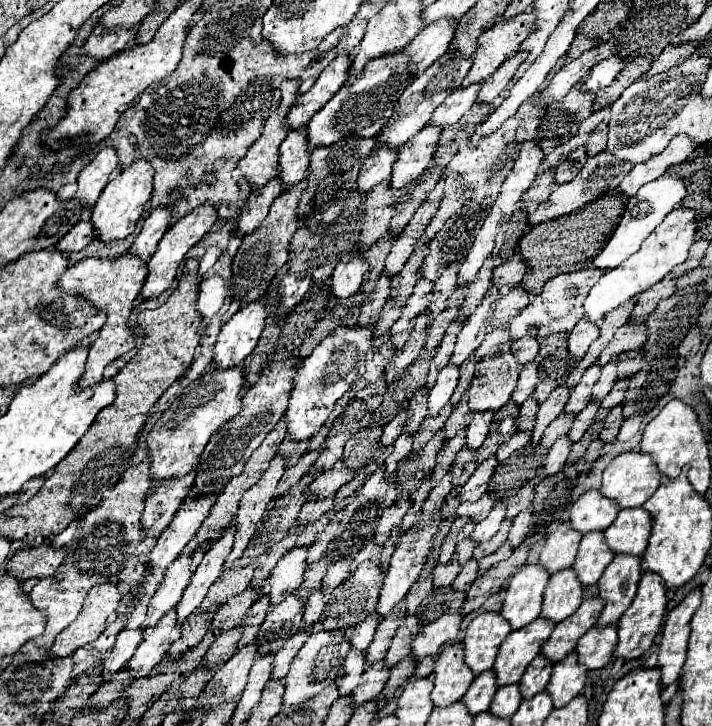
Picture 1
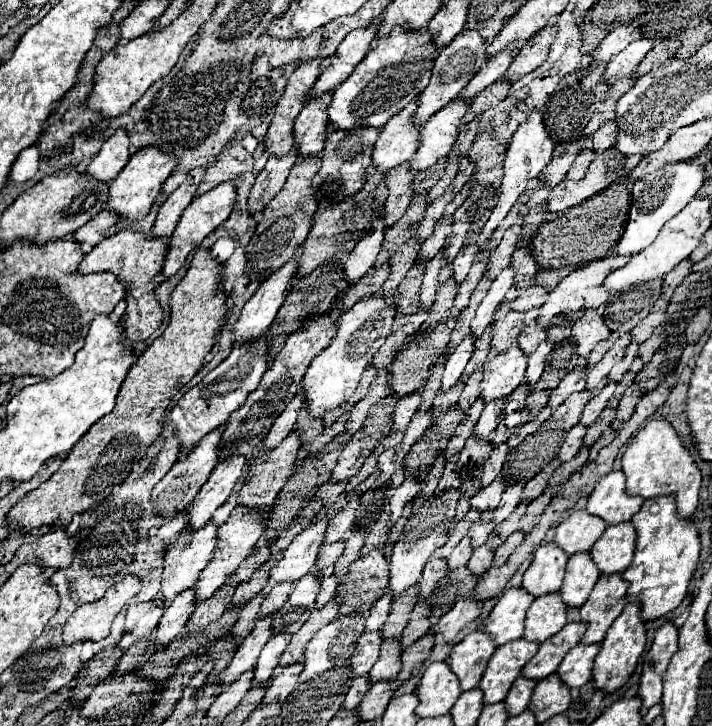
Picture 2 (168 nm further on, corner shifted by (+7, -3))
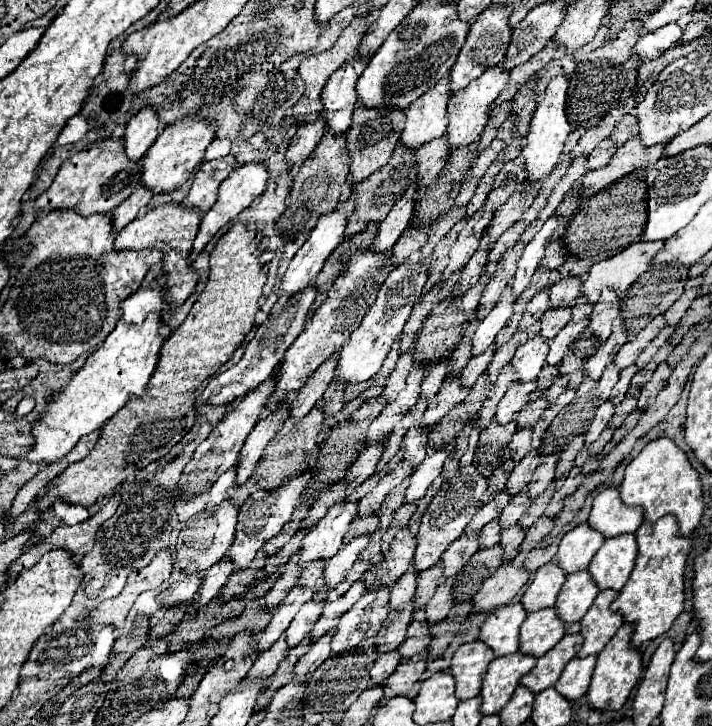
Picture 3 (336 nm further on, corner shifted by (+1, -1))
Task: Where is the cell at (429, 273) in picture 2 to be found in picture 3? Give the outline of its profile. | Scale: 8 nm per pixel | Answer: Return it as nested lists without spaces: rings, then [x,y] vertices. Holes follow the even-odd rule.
[[[482,210],[476,212],[474,216],[470,216],[468,222],[464,224],[464,228],[460,230],[460,236],[458,236],[456,244],[454,244],[454,248],[450,250],[450,262],[448,262],[442,278],[448,278],[452,272],[458,272],[460,268],[464,268],[464,266],[468,264],[468,260],[472,258],[472,254],[478,250],[480,240],[478,240],[478,236],[474,236],[472,224],[480,218],[480,214],[482,214]]]

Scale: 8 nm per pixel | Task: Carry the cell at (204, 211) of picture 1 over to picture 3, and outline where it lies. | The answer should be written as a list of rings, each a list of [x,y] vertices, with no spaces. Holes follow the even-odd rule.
[[[248,162],[248,164],[242,164],[238,166],[220,186],[220,192],[218,192],[218,200],[216,204],[204,214],[202,218],[202,224],[200,224],[200,230],[198,230],[198,236],[194,240],[194,254],[200,254],[204,250],[204,246],[210,242],[210,238],[222,228],[226,226],[228,222],[232,222],[244,208],[248,208],[252,204],[252,200],[256,196],[260,196],[268,184],[268,178],[270,178],[270,170],[266,168],[264,162]]]

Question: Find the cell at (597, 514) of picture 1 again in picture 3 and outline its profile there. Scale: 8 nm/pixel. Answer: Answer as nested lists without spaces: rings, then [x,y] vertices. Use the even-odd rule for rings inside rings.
[[[580,524],[572,532],[564,534],[554,562],[566,574],[586,570],[602,544],[604,544],[604,536],[600,536],[600,532],[592,530],[588,524]]]

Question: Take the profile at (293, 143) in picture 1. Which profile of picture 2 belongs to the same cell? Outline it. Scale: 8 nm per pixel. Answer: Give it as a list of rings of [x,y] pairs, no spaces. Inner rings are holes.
[[[330,94],[310,100],[294,122],[294,142],[298,146],[300,158],[316,156],[322,152],[326,140],[326,106],[330,104]]]

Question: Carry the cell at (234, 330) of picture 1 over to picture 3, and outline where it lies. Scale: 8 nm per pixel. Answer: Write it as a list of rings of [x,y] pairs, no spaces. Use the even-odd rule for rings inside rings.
[[[342,200],[342,202],[338,202],[338,206],[336,206],[332,212],[322,214],[322,218],[318,220],[318,224],[316,224],[314,230],[310,232],[306,244],[296,252],[296,256],[294,256],[292,262],[290,262],[290,268],[288,268],[286,274],[282,276],[282,284],[280,284],[282,294],[292,296],[292,294],[296,294],[298,290],[302,290],[304,286],[308,286],[308,282],[312,282],[312,280],[318,276],[318,272],[320,272],[320,268],[324,266],[326,258],[328,258],[328,256],[340,246],[340,242],[344,240],[344,228],[346,228],[346,222],[348,222],[348,218],[352,216],[354,208],[356,208],[356,202],[352,202],[352,200]]]

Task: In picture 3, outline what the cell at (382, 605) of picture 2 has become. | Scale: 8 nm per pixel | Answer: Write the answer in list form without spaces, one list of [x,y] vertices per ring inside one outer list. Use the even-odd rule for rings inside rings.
[[[410,566],[410,568],[406,570],[406,574],[392,586],[390,604],[388,604],[390,610],[408,604],[408,602],[414,598],[414,592],[416,592],[416,578],[418,578],[418,570],[416,570],[414,566]]]

